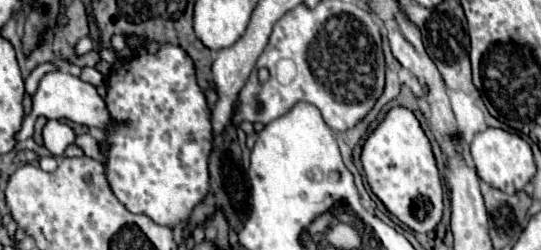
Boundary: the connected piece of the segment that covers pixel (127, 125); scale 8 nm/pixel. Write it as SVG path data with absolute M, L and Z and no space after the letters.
M160 45L158 53L150 55L148 51L142 51L138 55L134 55L132 61L126 61L126 63L116 63L112 73L106 77L106 85L108 85L108 95L106 95L106 105L108 105L108 111L112 115L112 119L118 123L116 131L108 133L108 141L110 141L110 149L104 151L104 155L108 157L108 163L106 163L106 175L108 175L108 181L110 181L110 187L114 191L114 195L118 197L118 201L122 205L126 205L128 211L132 213L144 213L148 215L150 219L154 219L156 223L160 225L168 225L168 227L174 227L176 223L180 221L186 221L190 219L190 213L194 209L196 203L200 203L204 199L204 195L208 193L208 155L212 151L212 123L210 123L210 109L208 109L208 103L206 103L206 97L202 93L202 89L198 87L196 83L196 75L194 75L194 63L190 61L190 57L186 55L184 49L176 47L176 45Z

